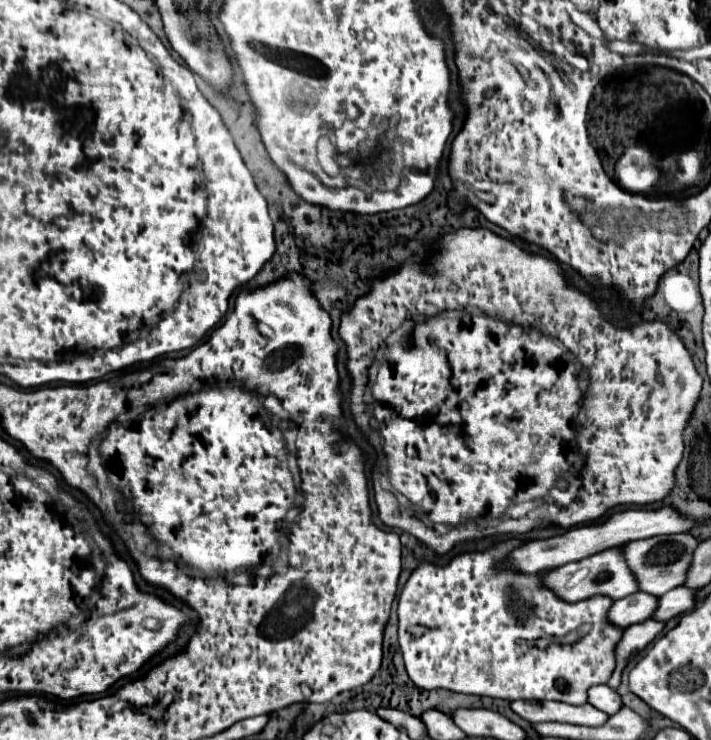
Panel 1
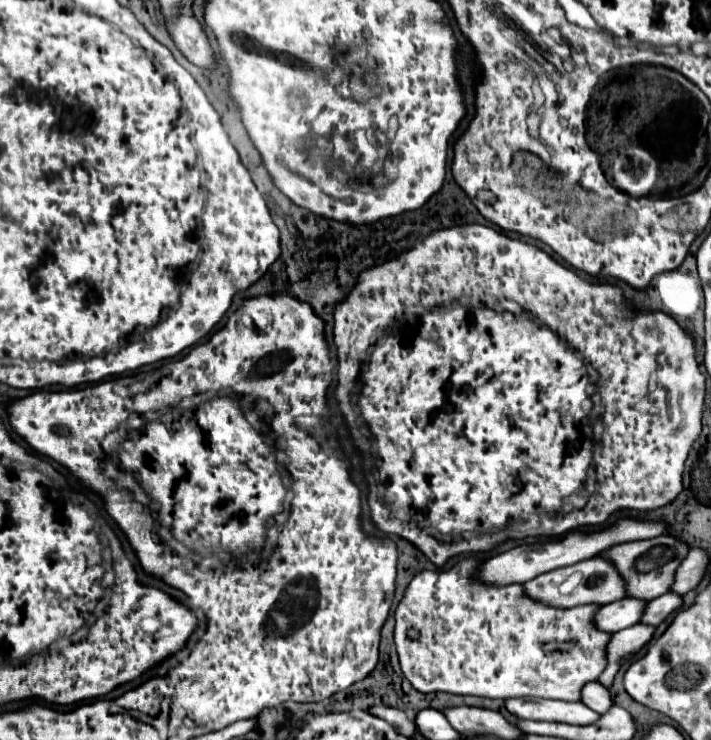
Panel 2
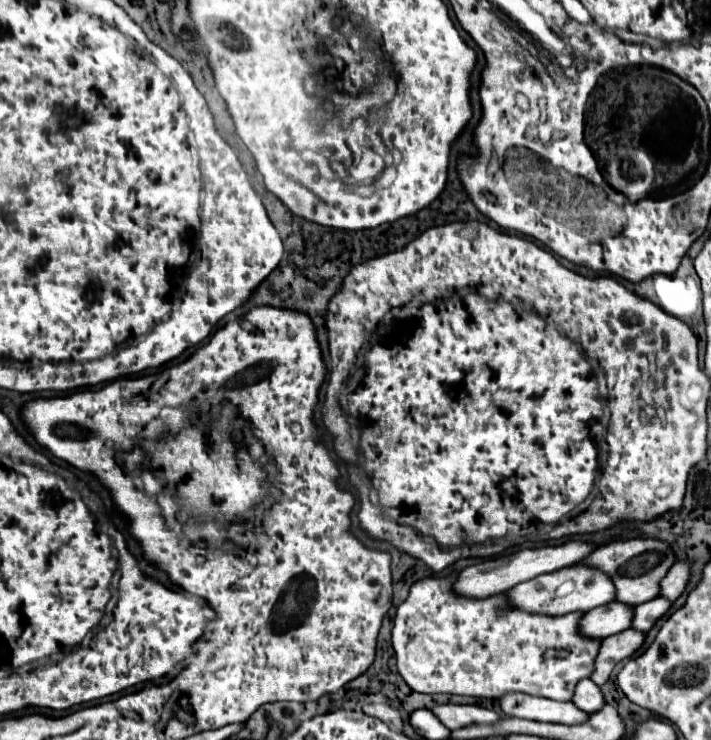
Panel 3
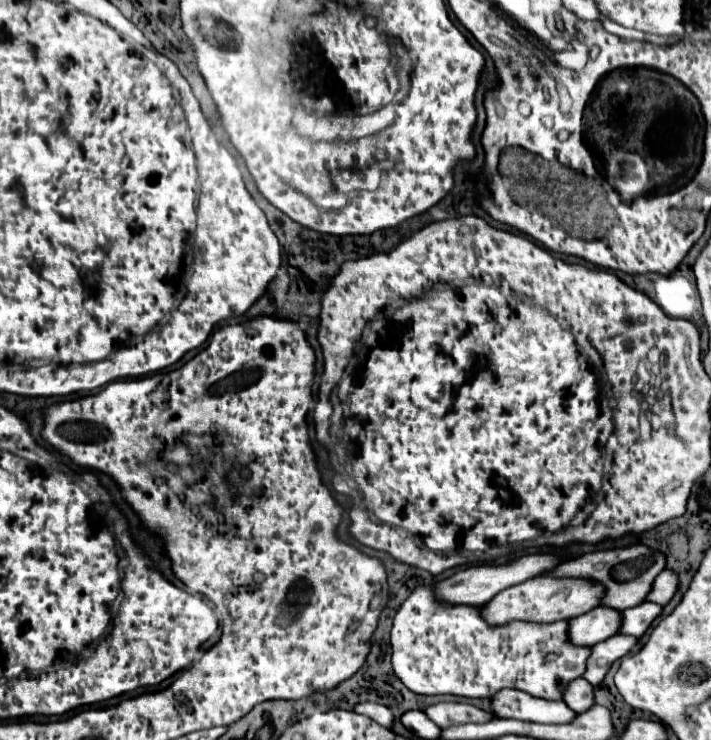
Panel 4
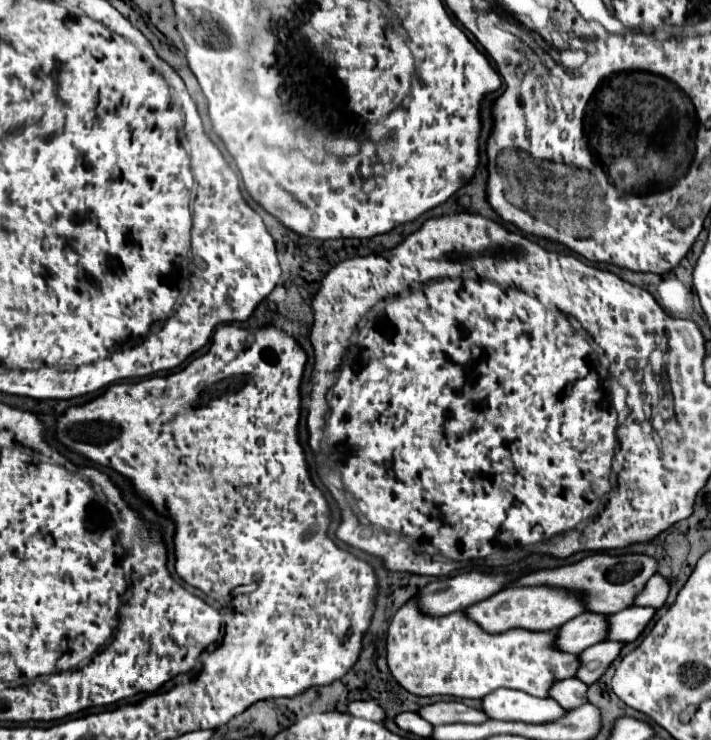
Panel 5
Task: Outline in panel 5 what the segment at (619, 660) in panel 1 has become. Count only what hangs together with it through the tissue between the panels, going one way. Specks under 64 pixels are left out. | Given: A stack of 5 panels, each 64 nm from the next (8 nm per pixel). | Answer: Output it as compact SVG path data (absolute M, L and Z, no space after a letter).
M604 640L604 642L598 642L598 644L586 648L580 654L580 670L578 670L576 678L584 680L588 686L594 684L596 680L600 680L600 676L606 672L606 668L620 656L624 646L626 644L616 644L614 640Z

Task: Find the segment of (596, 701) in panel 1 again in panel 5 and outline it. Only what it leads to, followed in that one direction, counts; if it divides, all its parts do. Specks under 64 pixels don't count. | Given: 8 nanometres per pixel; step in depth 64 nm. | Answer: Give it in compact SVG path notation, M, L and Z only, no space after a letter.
M568 678L556 682L550 690L550 698L554 698L562 708L578 708L580 704L588 702L588 686L578 678Z

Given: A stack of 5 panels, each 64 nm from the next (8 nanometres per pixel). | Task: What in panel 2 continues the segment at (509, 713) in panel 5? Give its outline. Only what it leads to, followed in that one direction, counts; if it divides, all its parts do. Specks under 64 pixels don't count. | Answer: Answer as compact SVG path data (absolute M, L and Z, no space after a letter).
M510 698L506 700L510 714L522 720L546 720L546 722L566 722L566 724L594 724L598 712L586 708L582 702L562 702L544 698Z

